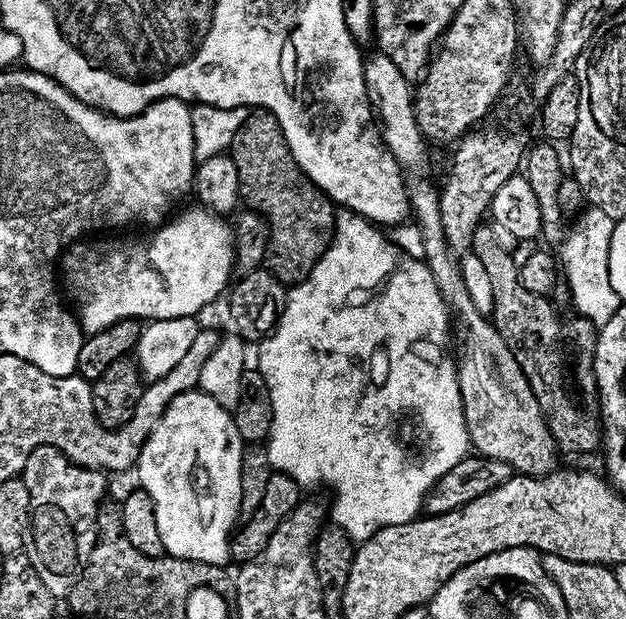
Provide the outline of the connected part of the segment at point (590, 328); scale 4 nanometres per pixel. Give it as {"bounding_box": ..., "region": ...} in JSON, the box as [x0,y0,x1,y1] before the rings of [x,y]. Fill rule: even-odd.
{"bounding_box":[470,227,603,452],"region":[[[487,227],[476,229],[470,252],[482,262],[493,286],[493,310],[489,319],[497,334],[505,338],[505,346],[509,346],[513,358],[517,358],[556,445],[567,452],[591,452],[594,448],[596,451],[603,438],[595,381],[596,325],[578,314],[571,314],[566,320],[547,296],[525,290],[512,249],[499,241],[500,233],[494,227]]]}

